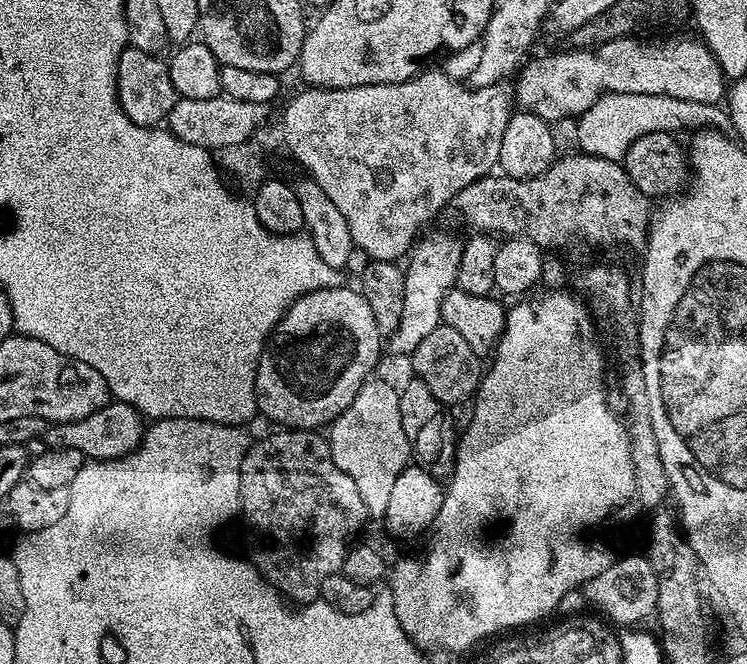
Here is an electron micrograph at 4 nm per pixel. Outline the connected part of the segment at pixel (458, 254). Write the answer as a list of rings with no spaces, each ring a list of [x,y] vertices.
[[[432,232],[426,236],[411,249],[412,261],[406,264],[404,271],[405,302],[402,305],[401,321],[398,330],[388,340],[391,350],[404,356],[411,355],[422,339],[440,326],[441,306],[445,296],[456,283],[464,249],[464,240],[455,240],[448,232]]]

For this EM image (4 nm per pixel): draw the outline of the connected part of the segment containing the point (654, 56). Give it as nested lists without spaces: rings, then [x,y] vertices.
[[[635,35],[626,38],[618,38],[617,40],[608,40],[605,44],[599,45],[595,50],[567,50],[568,52],[556,52],[553,56],[540,56],[529,59],[527,63],[521,67],[518,75],[515,77],[514,83],[514,104],[519,111],[529,112],[532,115],[538,115],[547,122],[555,122],[554,120],[564,120],[567,116],[579,118],[586,110],[593,106],[594,102],[599,100],[600,96],[607,92],[617,92],[618,94],[656,94],[669,95],[670,98],[684,99],[686,102],[702,102],[719,105],[726,96],[726,77],[723,70],[720,69],[720,63],[716,61],[711,51],[703,39],[695,38],[691,40],[688,36],[672,36],[669,40],[644,40],[648,38],[637,38]]]

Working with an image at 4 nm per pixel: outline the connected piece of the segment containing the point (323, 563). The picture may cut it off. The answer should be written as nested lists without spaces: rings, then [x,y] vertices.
[[[276,430],[273,436],[268,436],[265,440],[249,443],[248,452],[244,455],[244,460],[240,463],[240,511],[238,513],[238,524],[244,527],[244,548],[247,559],[258,571],[264,575],[265,580],[287,598],[293,605],[311,604],[313,600],[320,599],[320,587],[325,578],[330,578],[330,574],[341,571],[344,555],[348,552],[350,541],[364,528],[364,523],[370,520],[368,508],[362,502],[362,494],[358,494],[358,486],[334,462],[332,452],[328,448],[327,439],[316,430]]]

